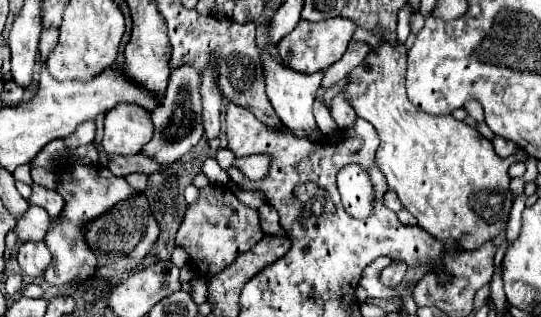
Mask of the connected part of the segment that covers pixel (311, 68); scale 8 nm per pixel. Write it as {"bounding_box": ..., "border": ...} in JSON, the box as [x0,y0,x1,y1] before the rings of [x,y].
{"bounding_box":[277,18,355,72],"border":[[[331,18],[331,20],[325,20],[325,22],[307,22],[307,20],[301,20],[287,36],[283,36],[277,44],[277,50],[279,50],[279,58],[285,66],[297,70],[297,72],[319,72],[319,70],[325,70],[329,68],[333,62],[337,62],[345,50],[347,50],[347,44],[351,40],[355,32],[355,24],[347,18]]]}

